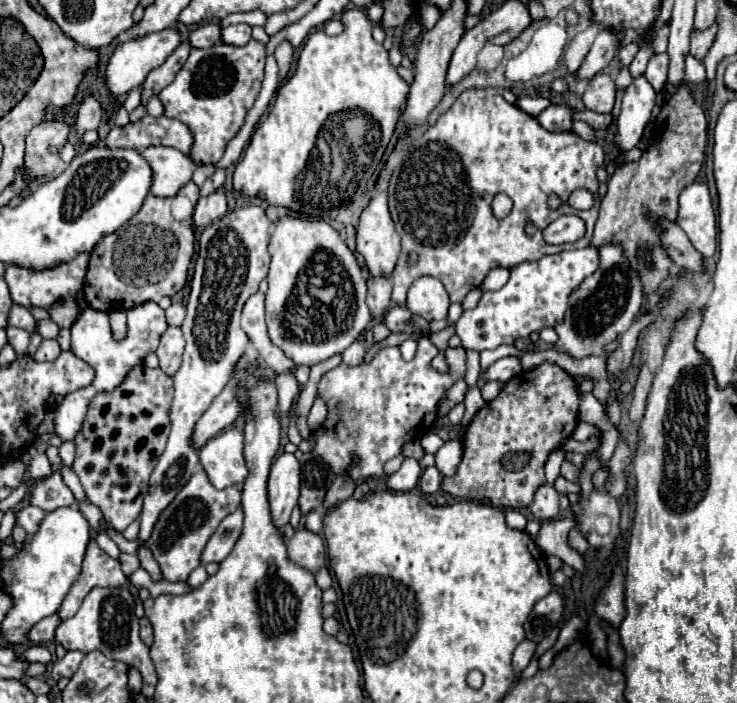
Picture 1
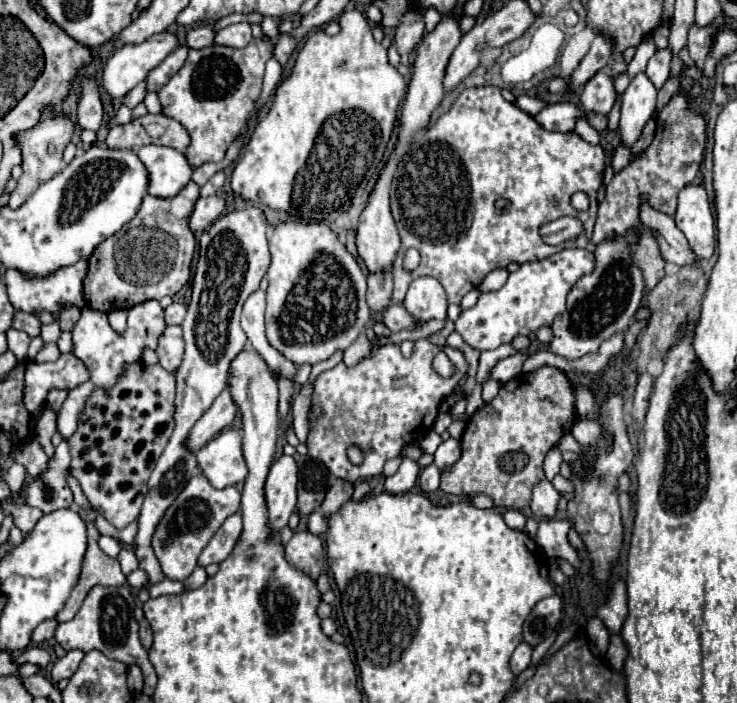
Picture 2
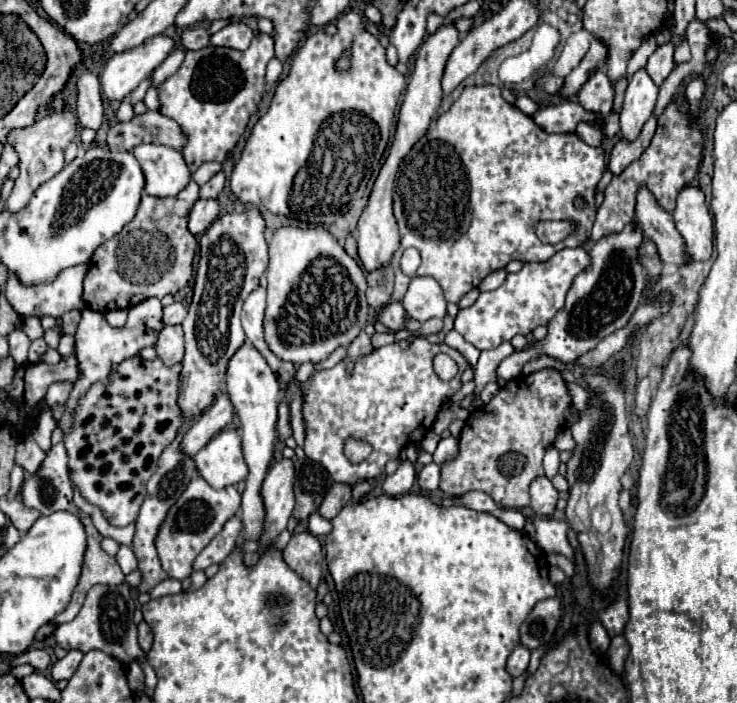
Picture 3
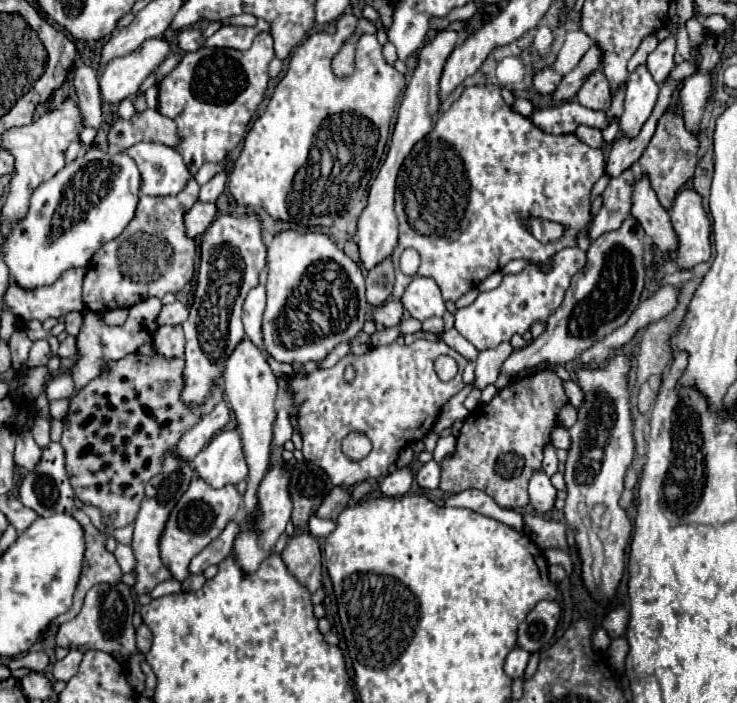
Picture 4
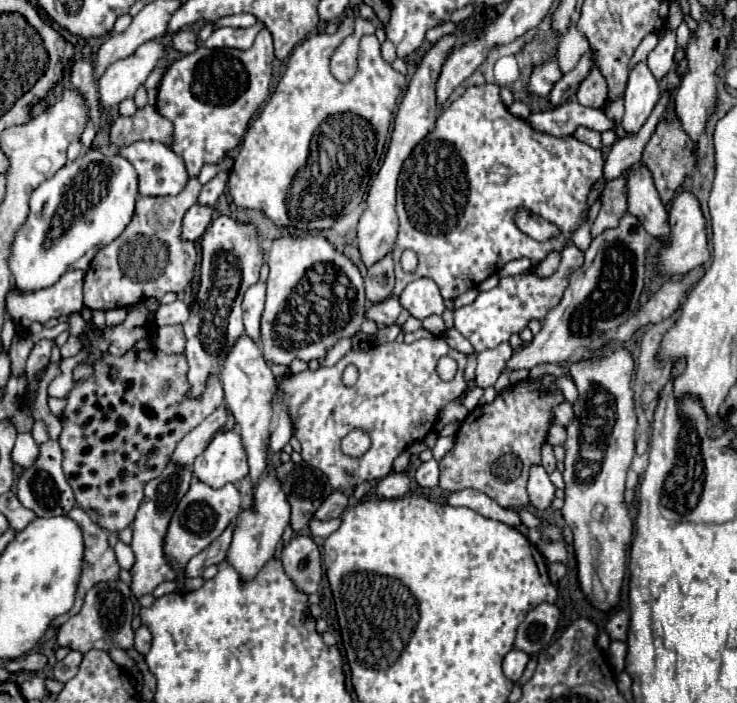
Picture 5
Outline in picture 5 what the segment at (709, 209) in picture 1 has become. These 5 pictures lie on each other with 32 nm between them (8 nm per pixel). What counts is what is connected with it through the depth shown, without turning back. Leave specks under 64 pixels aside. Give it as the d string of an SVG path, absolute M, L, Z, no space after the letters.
M680 192L670 210L668 210L668 222L670 222L670 230L672 230L672 242L668 248L660 250L660 262L664 268L664 276L672 276L672 274L686 274L694 268L698 268L700 264L710 260L710 248L708 248L708 234L706 234L706 218L704 212L700 208L698 198L692 192Z

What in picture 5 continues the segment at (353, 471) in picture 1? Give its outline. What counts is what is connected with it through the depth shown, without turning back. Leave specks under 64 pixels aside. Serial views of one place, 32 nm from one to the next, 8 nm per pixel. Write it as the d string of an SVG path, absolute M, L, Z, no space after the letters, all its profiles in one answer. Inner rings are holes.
M442 336L434 338L434 340L416 340L412 344L404 344L404 342L390 342L390 344L378 344L378 346L370 346L364 352L354 352L350 350L338 364L334 364L332 368L318 368L318 370L306 370L300 374L290 374L282 380L282 388L280 392L284 394L284 400L290 408L290 418L292 418L292 428L296 438L302 444L302 458L320 468L332 488L336 490L344 490L344 492L352 492L352 488L364 480L380 480L384 476L390 474L392 470L392 462L394 458L412 442L416 440L424 440L428 432L434 430L434 424L438 420L440 410L454 400L456 396L460 396L466 388L464 382L464 366L466 366L466 356L460 354L458 350L450 348ZM440 356L452 356L458 362L458 374L450 380L450 382L442 382L436 374L436 362ZM354 364L358 368L358 380L354 386L344 386L342 384L342 370ZM350 430L364 430L368 432L372 446L370 450L362 456L362 458L350 458L340 450L340 442L342 438L350 432Z

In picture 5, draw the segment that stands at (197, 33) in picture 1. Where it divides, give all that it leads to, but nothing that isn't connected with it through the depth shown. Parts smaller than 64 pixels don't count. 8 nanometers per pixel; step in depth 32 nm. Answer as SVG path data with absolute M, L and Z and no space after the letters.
M180 30L174 34L174 48L182 54L194 52L198 48L196 44L196 32L194 30Z

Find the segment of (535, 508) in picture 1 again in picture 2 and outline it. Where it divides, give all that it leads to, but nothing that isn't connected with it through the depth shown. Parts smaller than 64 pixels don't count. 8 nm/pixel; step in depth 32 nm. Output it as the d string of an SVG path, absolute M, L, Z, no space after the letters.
M542 480L540 484L536 484L532 492L532 504L530 504L534 518L536 520L554 518L558 510L558 500L560 500L560 494L554 490L554 486L548 480Z

